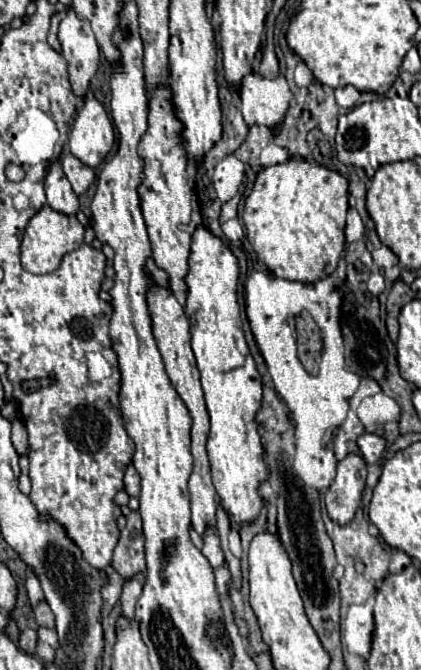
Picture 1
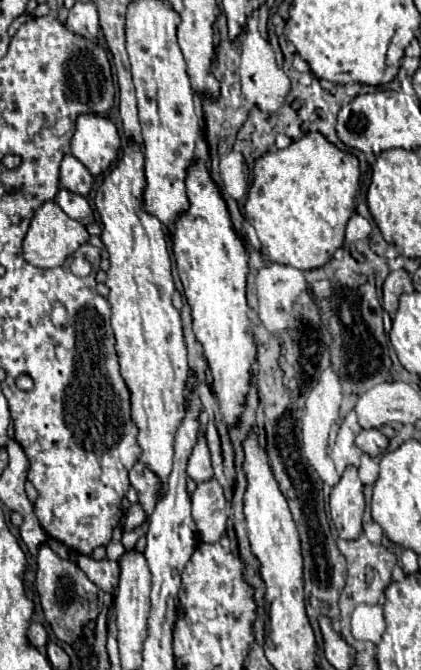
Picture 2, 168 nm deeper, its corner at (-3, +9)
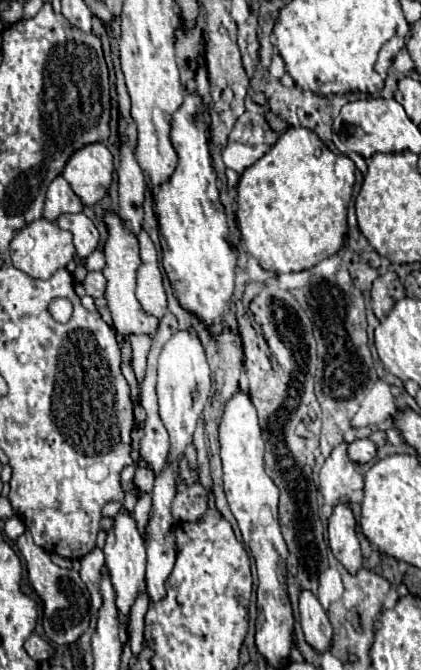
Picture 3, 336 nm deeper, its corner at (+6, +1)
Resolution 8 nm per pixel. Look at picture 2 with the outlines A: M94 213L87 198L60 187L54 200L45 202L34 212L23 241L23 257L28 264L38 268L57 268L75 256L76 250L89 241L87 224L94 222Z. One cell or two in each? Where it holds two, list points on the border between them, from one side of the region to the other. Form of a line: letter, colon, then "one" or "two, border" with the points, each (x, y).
A: two, border (54, 200), (65, 213), (77, 219), (85, 227)

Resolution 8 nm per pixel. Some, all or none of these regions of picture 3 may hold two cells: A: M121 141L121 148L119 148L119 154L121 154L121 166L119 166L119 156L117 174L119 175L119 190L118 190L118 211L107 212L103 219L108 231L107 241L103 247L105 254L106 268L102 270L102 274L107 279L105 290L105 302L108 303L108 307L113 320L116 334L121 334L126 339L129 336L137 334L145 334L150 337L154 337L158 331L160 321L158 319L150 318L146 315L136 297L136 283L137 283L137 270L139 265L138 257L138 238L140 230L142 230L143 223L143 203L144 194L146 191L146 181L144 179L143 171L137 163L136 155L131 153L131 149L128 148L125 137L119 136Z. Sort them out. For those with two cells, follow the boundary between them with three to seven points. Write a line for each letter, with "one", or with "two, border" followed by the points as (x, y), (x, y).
A: two, border (117, 212), (122, 223), (136, 235)

